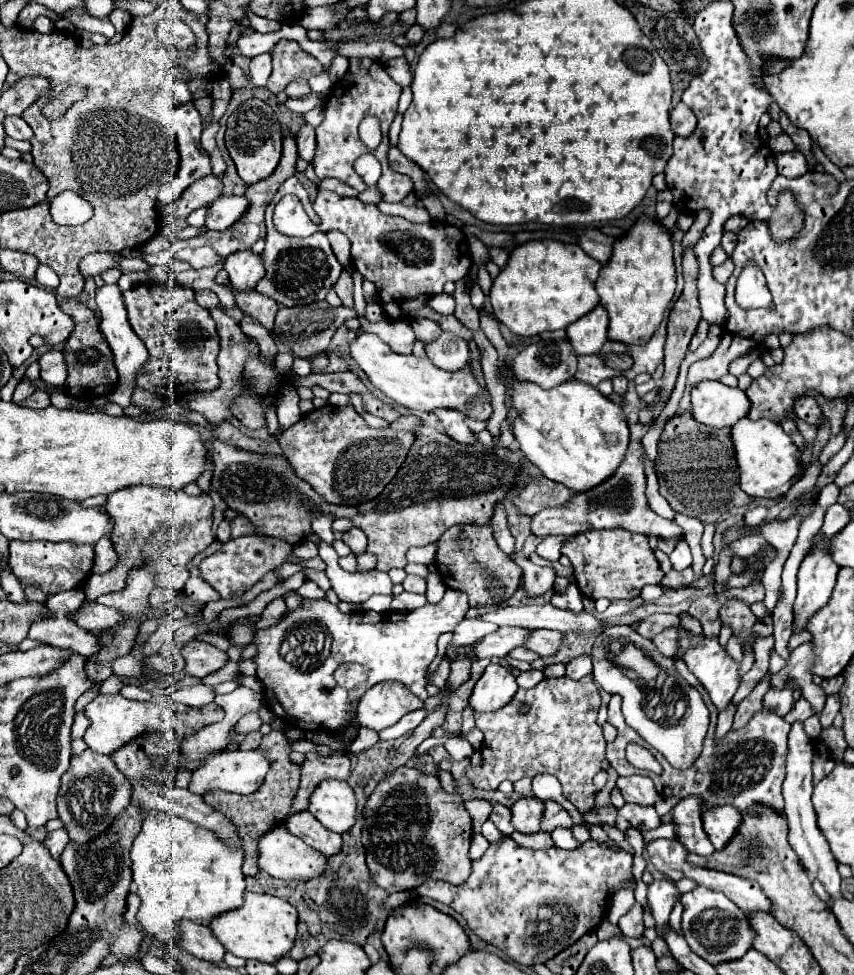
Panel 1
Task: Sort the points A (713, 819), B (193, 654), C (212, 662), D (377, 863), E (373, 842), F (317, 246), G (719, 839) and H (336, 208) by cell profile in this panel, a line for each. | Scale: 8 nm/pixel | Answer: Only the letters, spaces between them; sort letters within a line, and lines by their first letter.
A G
B C
D E
F
H

